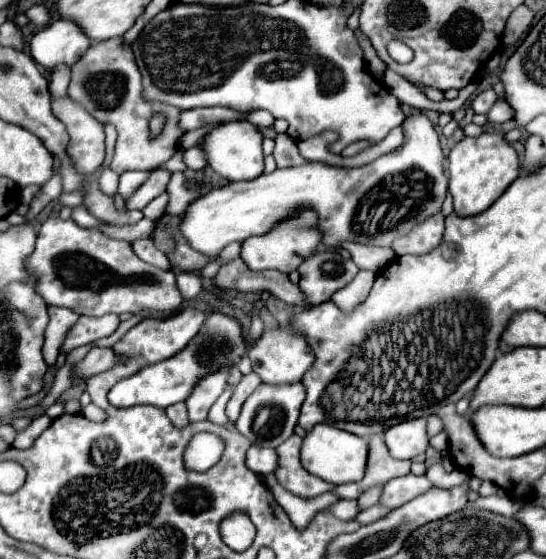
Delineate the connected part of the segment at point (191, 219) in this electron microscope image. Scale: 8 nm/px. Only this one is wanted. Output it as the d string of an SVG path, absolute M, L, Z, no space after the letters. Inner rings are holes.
M425 113L407 115L401 127L405 133L405 143L397 151L383 155L363 167L341 169L341 167L331 167L327 163L307 163L301 167L275 169L273 173L269 175L263 173L261 177L251 181L229 183L225 187L213 189L205 197L193 201L187 207L187 211L181 215L179 233L187 239L187 243L195 251L207 257L217 257L229 243L235 241L241 243L253 235L263 235L299 207L311 207L319 215L319 227L325 233L323 237L325 245L337 247L341 241L355 241L355 243L389 247L395 237L409 233L415 223L437 213L447 193L447 177L443 173L443 151L439 147L439 137L427 115ZM411 171L421 171L427 177L407 177L407 173Z

